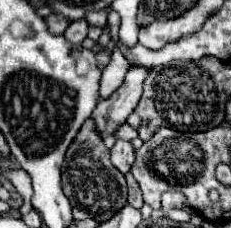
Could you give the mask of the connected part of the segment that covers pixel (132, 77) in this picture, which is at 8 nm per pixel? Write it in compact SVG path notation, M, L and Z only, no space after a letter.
M131 66L125 76L125 82L109 98L99 100L91 116L103 138L113 134L117 126L123 124L127 116L135 110L143 94L143 80L147 72L149 72L149 66Z

